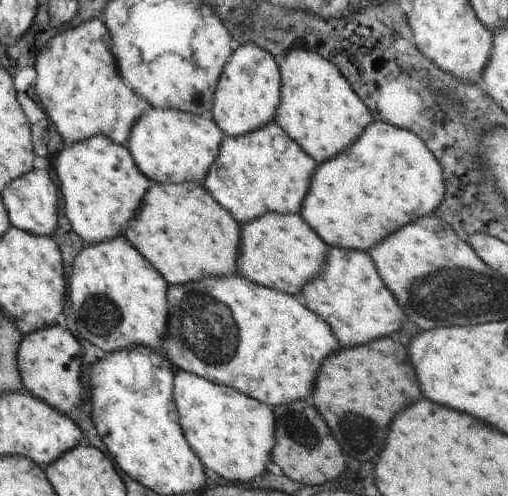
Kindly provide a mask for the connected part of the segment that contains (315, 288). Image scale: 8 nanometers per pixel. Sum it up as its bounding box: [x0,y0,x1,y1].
[300,246,407,348]

